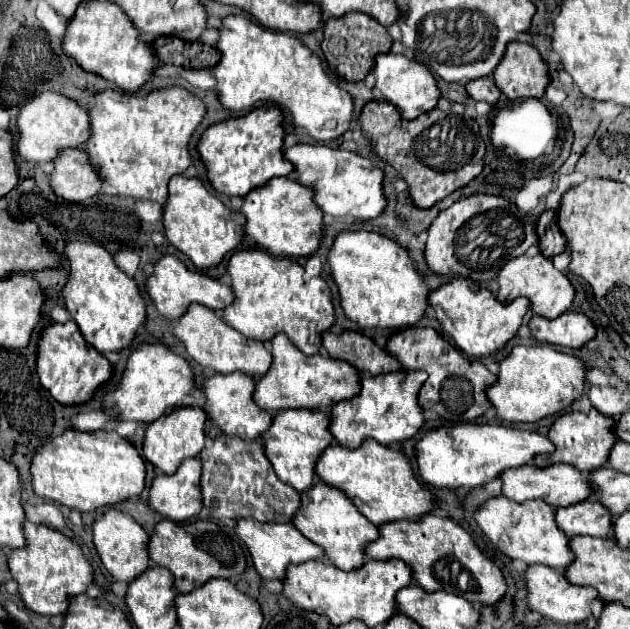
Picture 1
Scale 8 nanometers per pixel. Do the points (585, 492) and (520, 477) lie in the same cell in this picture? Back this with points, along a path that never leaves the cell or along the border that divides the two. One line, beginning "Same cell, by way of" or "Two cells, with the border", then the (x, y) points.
Same cell, by way of (552, 483)

